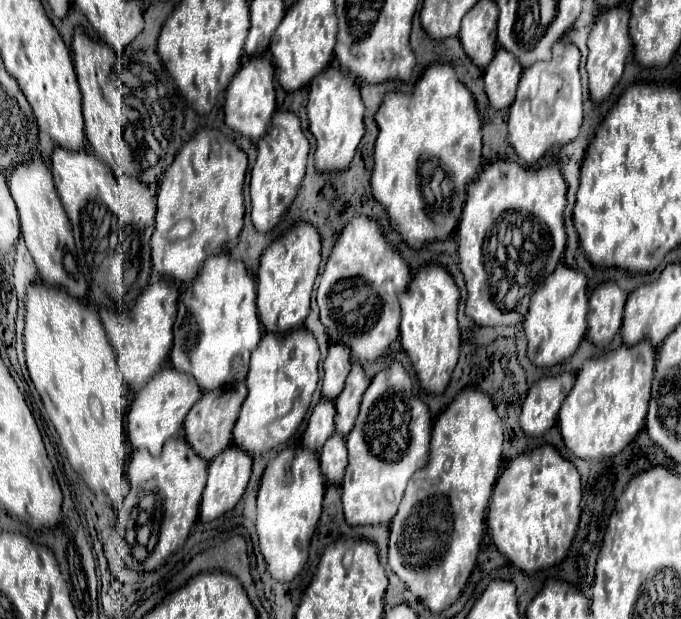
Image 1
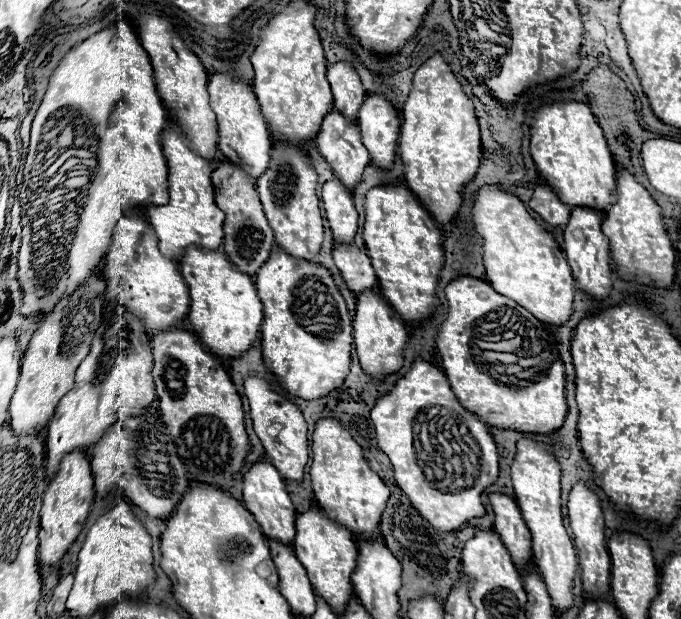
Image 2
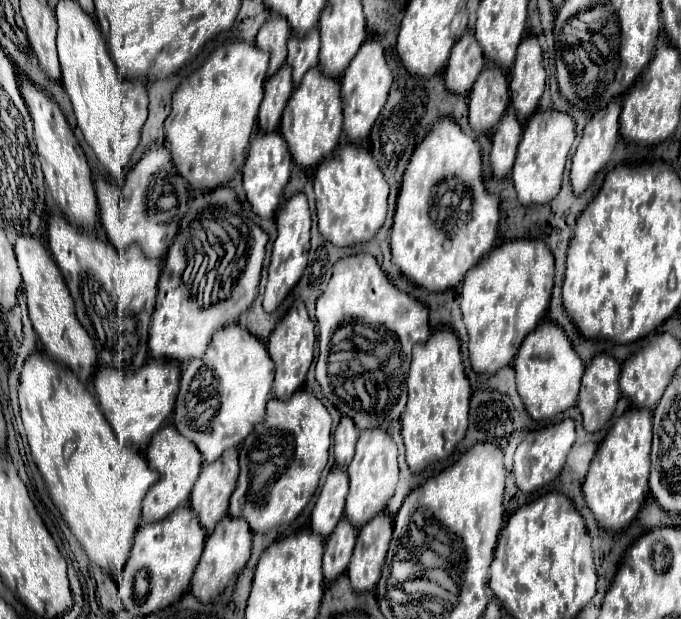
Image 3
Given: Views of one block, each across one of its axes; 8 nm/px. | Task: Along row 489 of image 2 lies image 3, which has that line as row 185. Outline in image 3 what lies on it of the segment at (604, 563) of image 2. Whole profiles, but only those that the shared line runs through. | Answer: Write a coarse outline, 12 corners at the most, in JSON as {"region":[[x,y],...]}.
{"region":[[620,100],[586,124],[572,156],[572,188],[582,194],[610,162]]}

